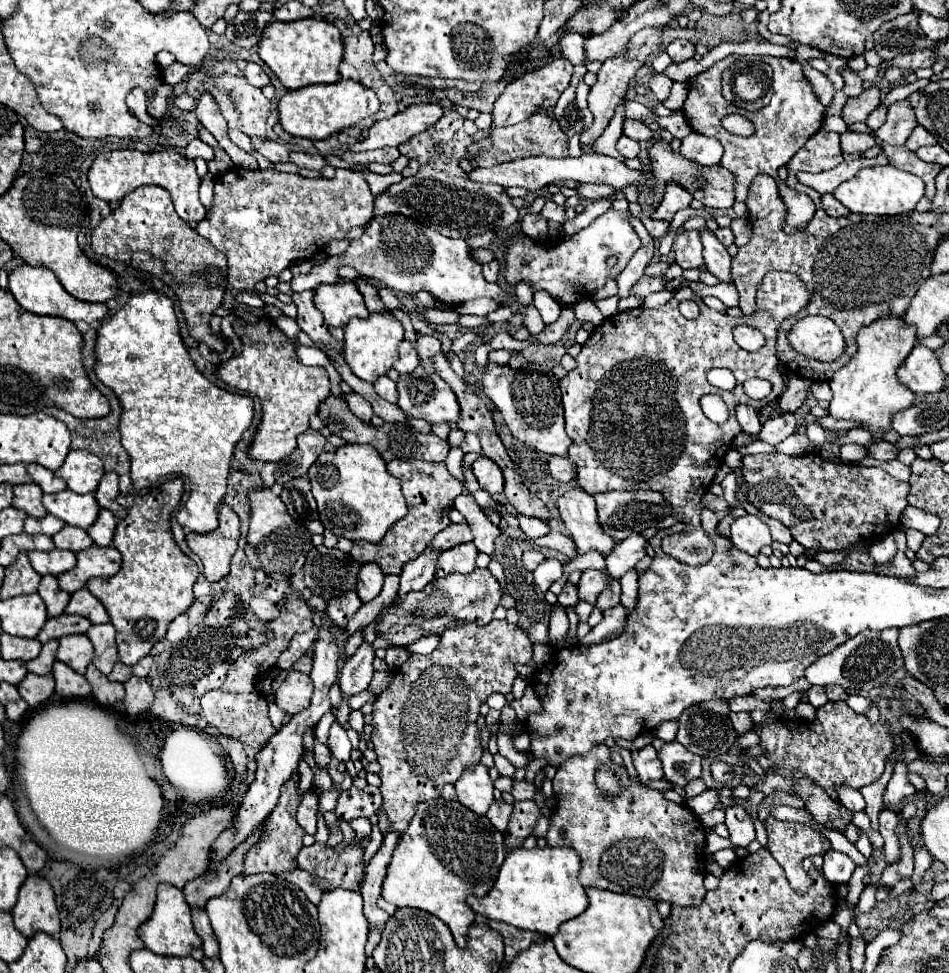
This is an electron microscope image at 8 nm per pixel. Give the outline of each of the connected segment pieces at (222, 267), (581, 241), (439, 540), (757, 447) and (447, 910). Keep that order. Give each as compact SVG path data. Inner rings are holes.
M138 187L120 201L116 211L112 211L94 231L92 231L92 249L98 255L110 257L114 261L128 263L136 269L158 273L176 293L184 317L188 321L188 331L196 341L204 341L210 349L222 353L226 349L226 339L218 337L210 329L212 313L220 307L226 277L228 261L226 257L200 237L184 219L174 211L170 193L162 187Z
M608 209L604 215L594 219L588 227L580 229L570 239L560 241L556 247L546 251L544 245L532 243L532 239L514 237L506 243L506 271L504 277L508 283L516 285L520 281L530 281L534 289L546 289L562 306L571 306L576 301L591 298L594 289L602 287L608 277L618 277L620 271L628 265L630 257L640 247L640 237L630 223L630 215L624 211ZM610 255L618 257L614 267L606 265Z
M460 523L460 525L450 525L444 531L440 531L428 545L428 549L434 551L446 551L452 549L454 545L462 545L462 543L470 543L472 541L472 531L468 527L468 523Z
M754 441L754 443L750 443L748 447L740 447L738 449L742 455L748 455L748 453L772 453L772 451L776 451L772 445L768 445L768 443L764 443L764 441Z
M438 797L434 801L424 801L422 805L418 805L418 811L412 817L408 829L400 833L398 847L392 853L392 861L386 869L386 877L382 883L382 897L396 907L414 907L436 915L450 927L458 947L464 947L468 941L468 927L476 919L476 913L466 905L466 897L482 897L486 895L486 891L492 889L504 855L504 835L496 831L486 817L472 813L462 803L452 799Z

